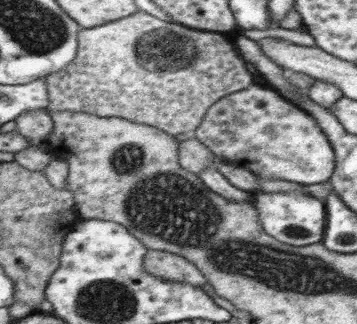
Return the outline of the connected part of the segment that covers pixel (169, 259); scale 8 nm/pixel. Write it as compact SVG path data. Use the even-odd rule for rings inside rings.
M147 249L144 258L144 271L155 278L163 278L169 282L187 282L191 286L203 286L206 277L186 258L160 250Z

